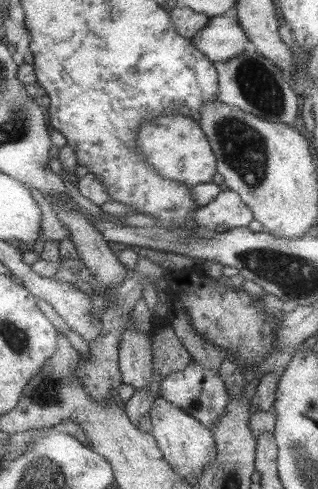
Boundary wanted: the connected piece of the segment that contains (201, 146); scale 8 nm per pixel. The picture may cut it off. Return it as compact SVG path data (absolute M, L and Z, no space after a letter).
M177 111L159 119L151 119L151 123L147 123L139 132L138 142L144 160L147 160L161 177L193 187L211 182L212 175L215 175L215 157L200 125Z

